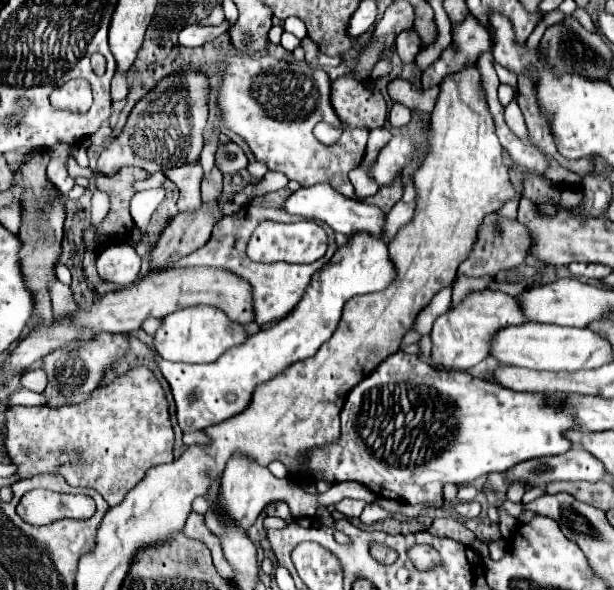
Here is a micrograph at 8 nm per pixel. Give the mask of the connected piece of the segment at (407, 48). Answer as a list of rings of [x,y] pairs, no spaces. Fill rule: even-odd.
[[[413,28],[401,32],[395,40],[395,48],[397,54],[403,58],[403,62],[412,62],[415,60],[420,51],[422,42],[417,32]],[[405,54],[413,54],[413,56],[405,56]]]

